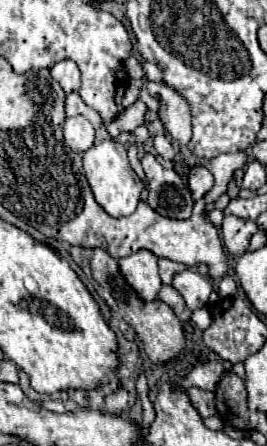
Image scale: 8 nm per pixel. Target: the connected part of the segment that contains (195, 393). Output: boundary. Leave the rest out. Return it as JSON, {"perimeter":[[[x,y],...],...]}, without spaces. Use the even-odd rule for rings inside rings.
{"perimeter":[[[191,387],[191,389],[187,389],[187,395],[189,395],[191,405],[199,411],[199,415],[201,415],[203,419],[217,413],[217,411],[213,409],[213,393],[211,393],[211,391],[203,391],[203,389]]]}

